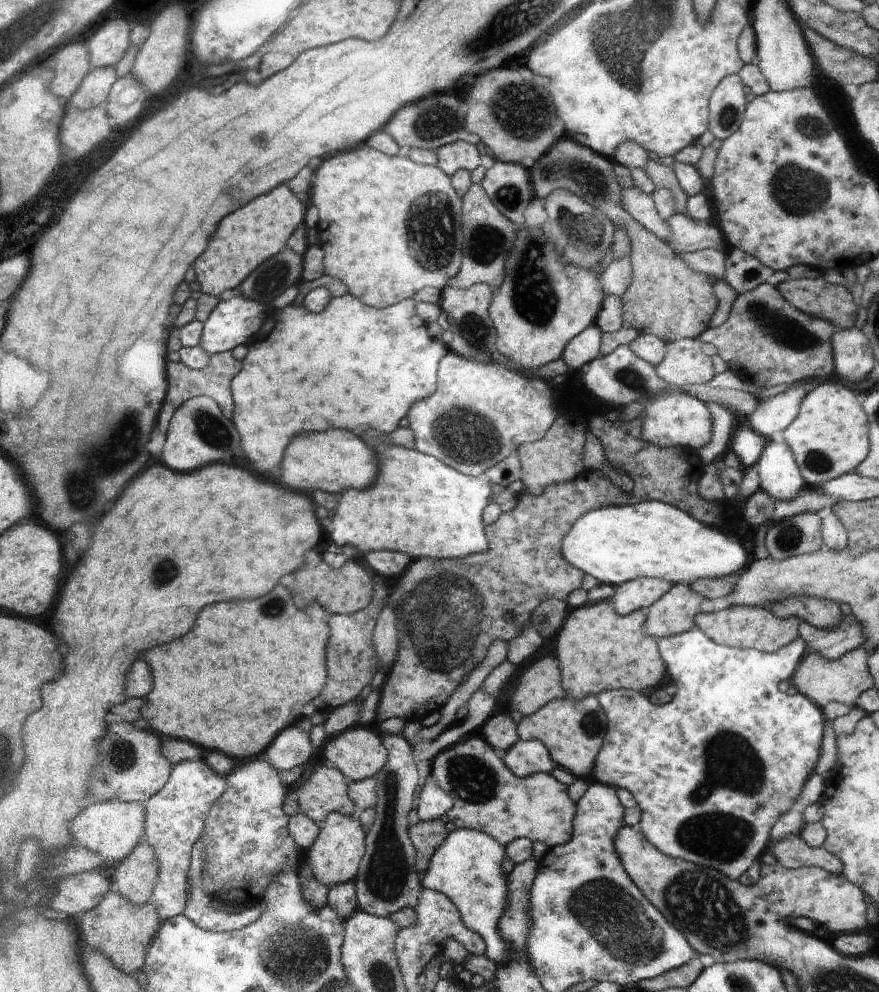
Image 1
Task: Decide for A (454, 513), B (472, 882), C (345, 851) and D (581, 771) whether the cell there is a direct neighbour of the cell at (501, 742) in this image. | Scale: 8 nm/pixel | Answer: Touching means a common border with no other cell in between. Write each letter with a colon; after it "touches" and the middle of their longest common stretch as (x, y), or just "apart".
A: apart
B: apart
C: apart
D: touches (517, 731)

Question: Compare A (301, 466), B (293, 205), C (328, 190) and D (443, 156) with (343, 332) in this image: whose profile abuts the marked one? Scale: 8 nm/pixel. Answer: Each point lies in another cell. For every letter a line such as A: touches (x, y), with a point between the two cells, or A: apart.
A: touches (317, 430)
B: apart
C: touches (376, 307)
D: apart

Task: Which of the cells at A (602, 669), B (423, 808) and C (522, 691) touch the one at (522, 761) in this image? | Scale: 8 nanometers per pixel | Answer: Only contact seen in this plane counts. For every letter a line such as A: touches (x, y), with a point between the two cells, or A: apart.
A: apart
B: apart
C: apart

